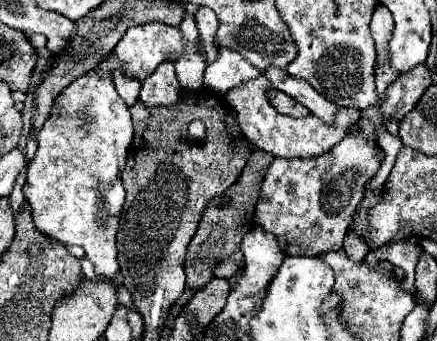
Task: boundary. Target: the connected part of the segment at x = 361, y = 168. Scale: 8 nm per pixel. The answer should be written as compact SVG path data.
M362 119L338 145L314 159L276 157L264 177L260 203L254 221L274 233L284 255L318 255L340 249L350 217L364 197L364 189L378 173L378 127L372 119Z

